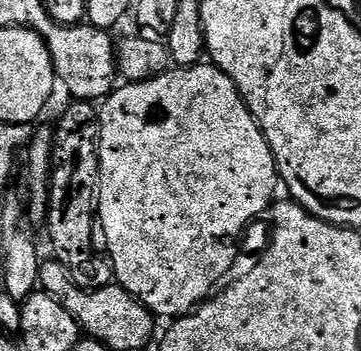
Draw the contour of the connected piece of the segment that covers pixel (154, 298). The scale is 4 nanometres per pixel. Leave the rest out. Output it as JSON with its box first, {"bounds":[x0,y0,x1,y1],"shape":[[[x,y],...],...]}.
{"bounds":[96,65,280,321],"shape":[[[213,65],[178,67],[165,71],[163,75],[155,79],[126,83],[122,85],[122,88],[119,86],[106,96],[100,107],[98,152],[100,153],[100,177],[98,178],[96,219],[100,224],[101,238],[102,235],[106,238],[106,247],[110,250],[108,262],[114,269],[117,286],[123,287],[132,297],[139,299],[155,316],[167,315],[167,320],[173,321],[190,314],[195,307],[211,298],[219,284],[227,278],[225,275],[233,269],[234,262],[238,259],[238,247],[234,242],[245,233],[246,226],[253,219],[258,219],[265,211],[267,214],[271,210],[278,187],[280,191],[280,176],[274,154],[264,133],[258,128],[258,122],[254,120],[252,113],[242,100],[238,86],[219,67]]]}

